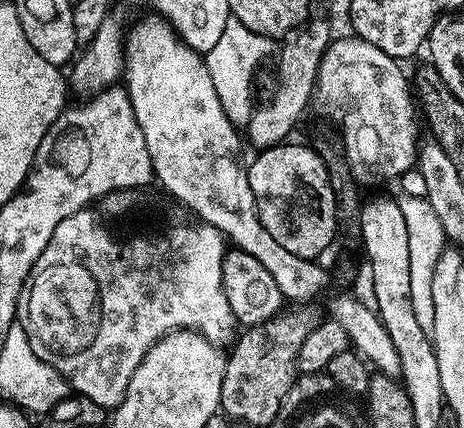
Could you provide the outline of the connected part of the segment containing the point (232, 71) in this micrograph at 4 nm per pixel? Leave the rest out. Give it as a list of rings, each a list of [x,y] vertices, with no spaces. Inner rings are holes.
[[[230,18],[225,24],[225,32],[221,32],[221,40],[206,51],[209,76],[213,76],[213,88],[217,88],[217,100],[221,100],[221,108],[225,108],[225,116],[237,128],[245,128],[251,119],[253,101],[251,102],[251,69],[270,52],[276,49],[274,38],[253,32],[245,28],[235,18]],[[275,46],[275,47],[274,47]]]

